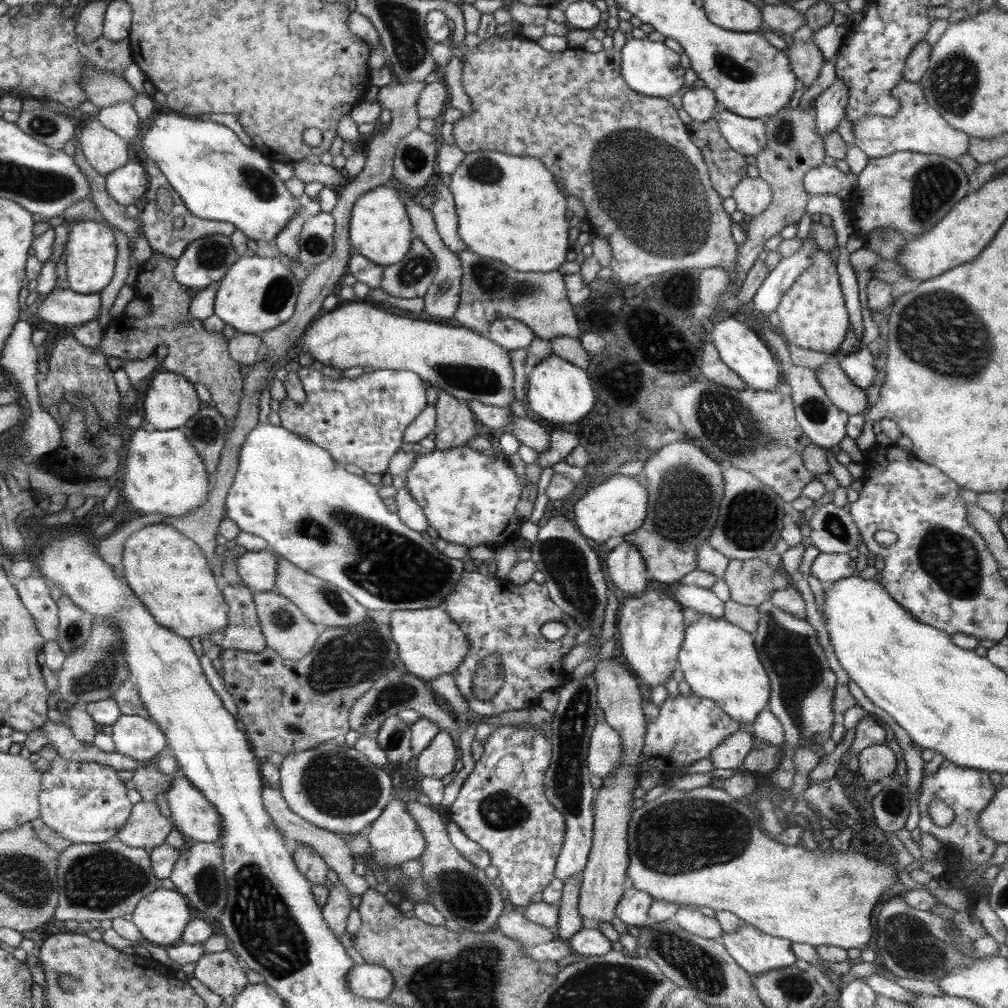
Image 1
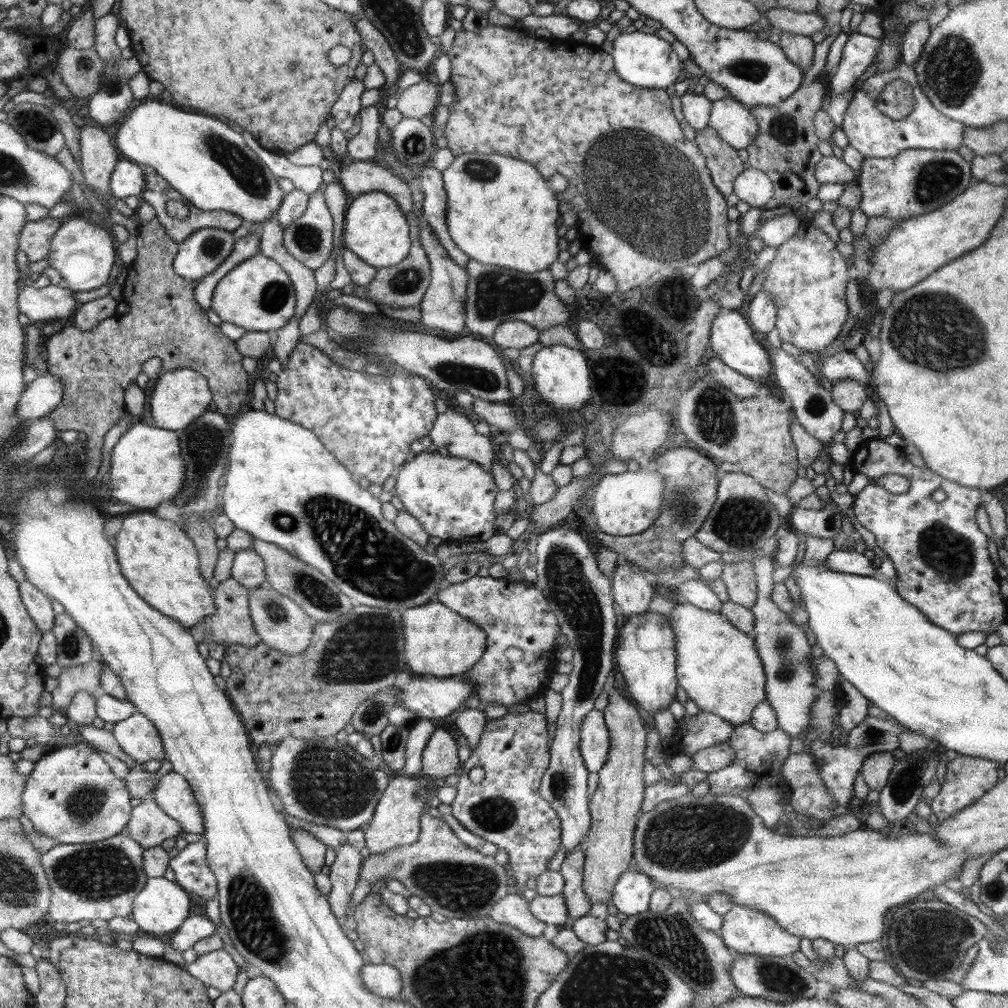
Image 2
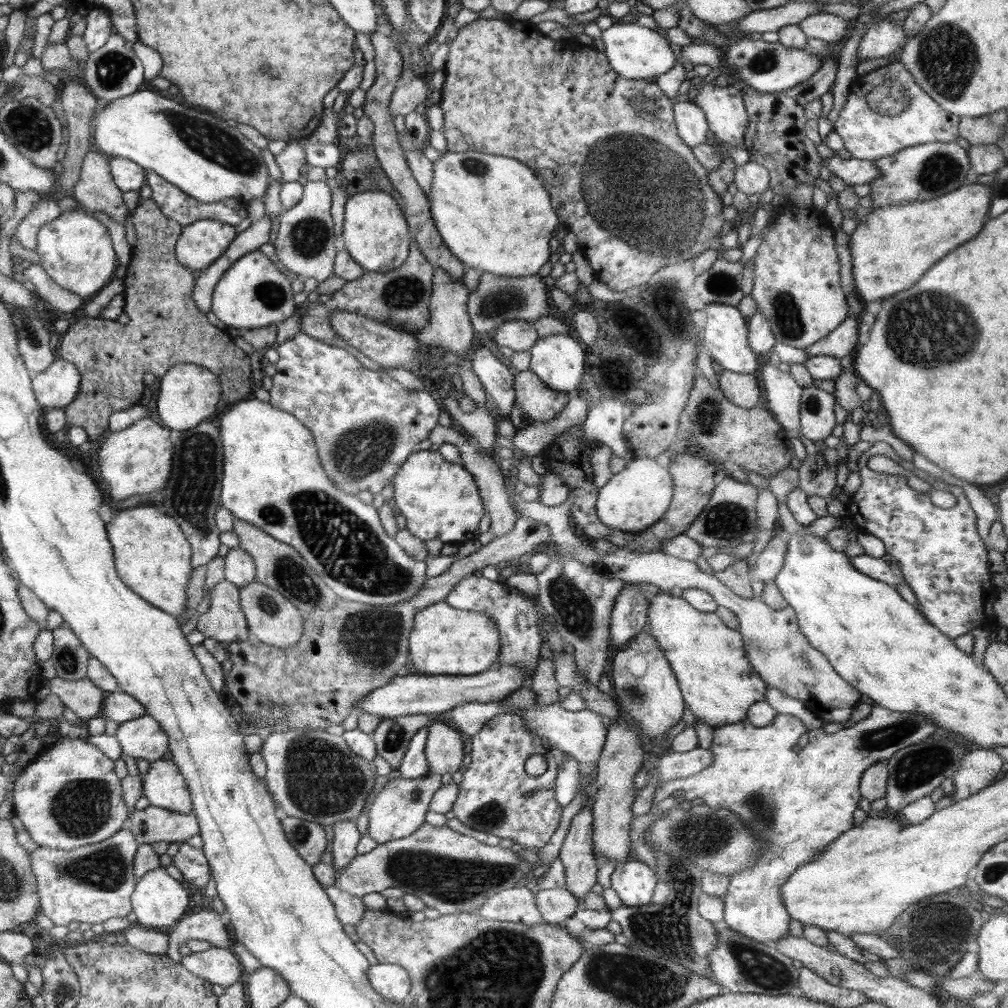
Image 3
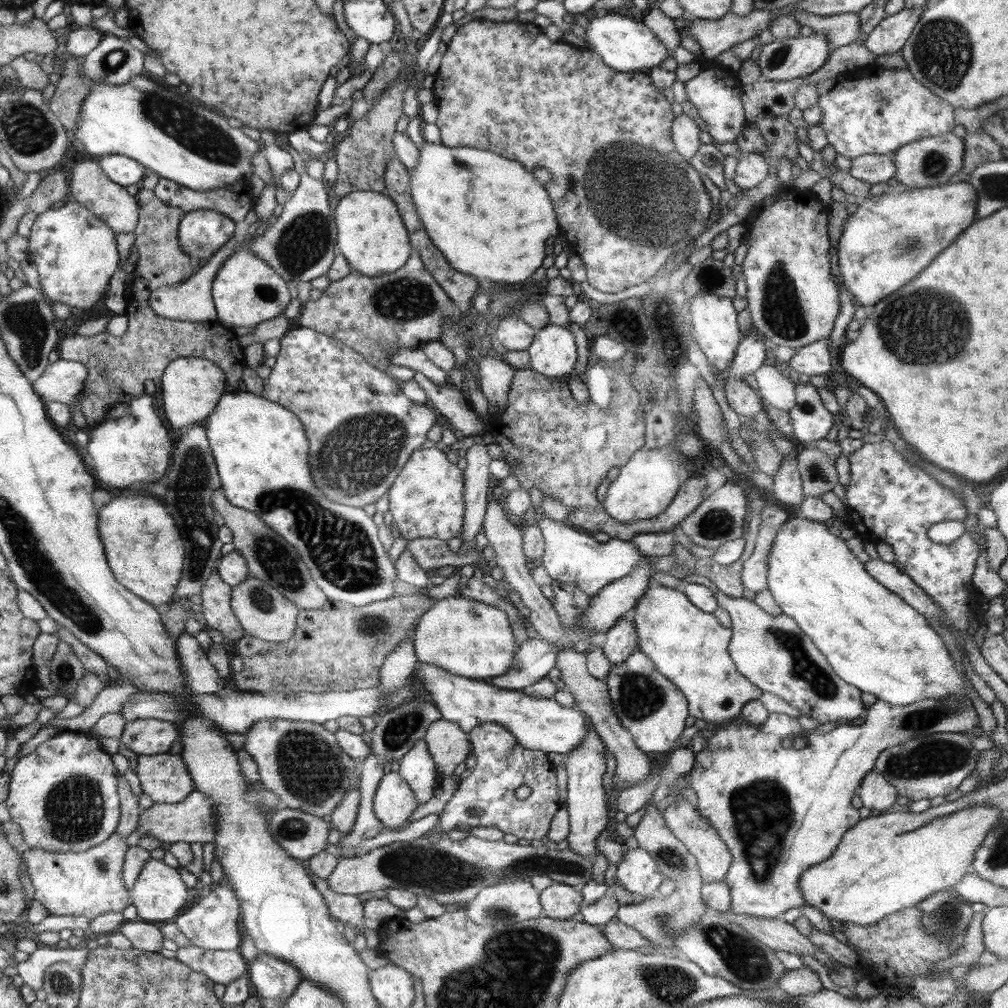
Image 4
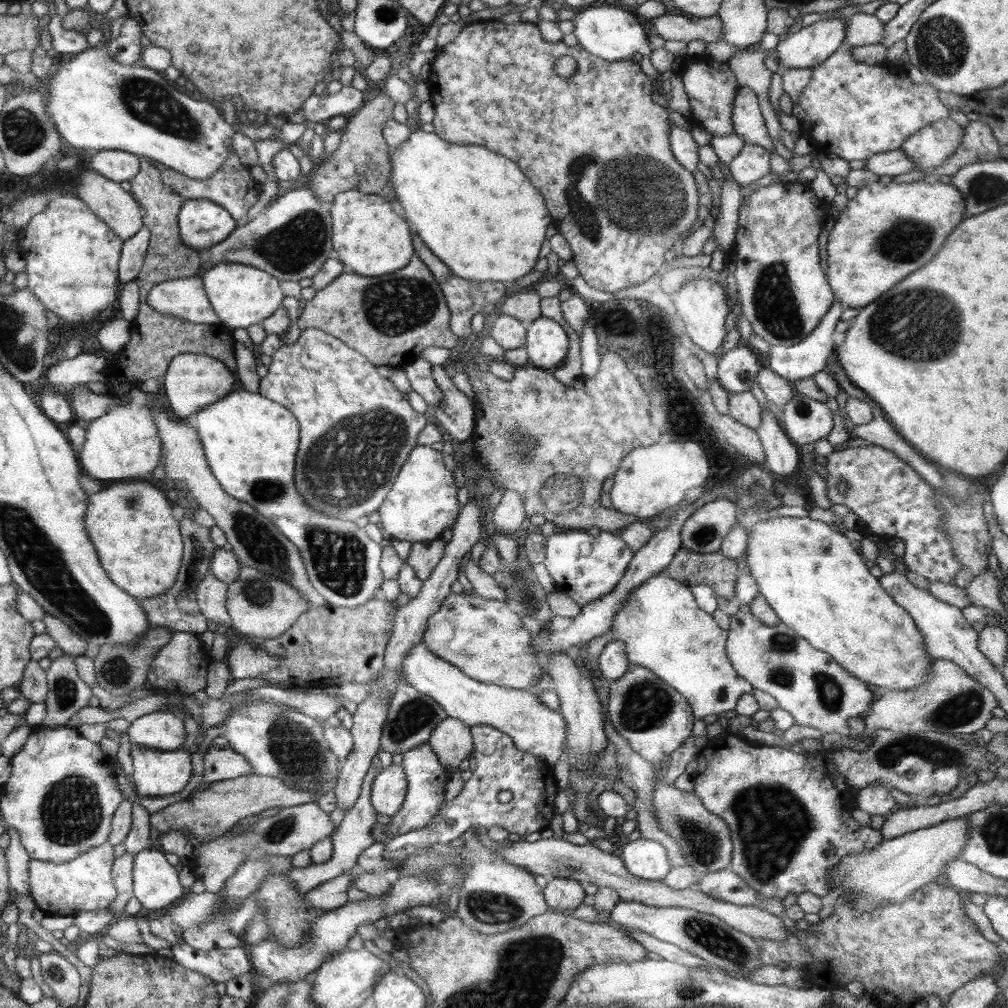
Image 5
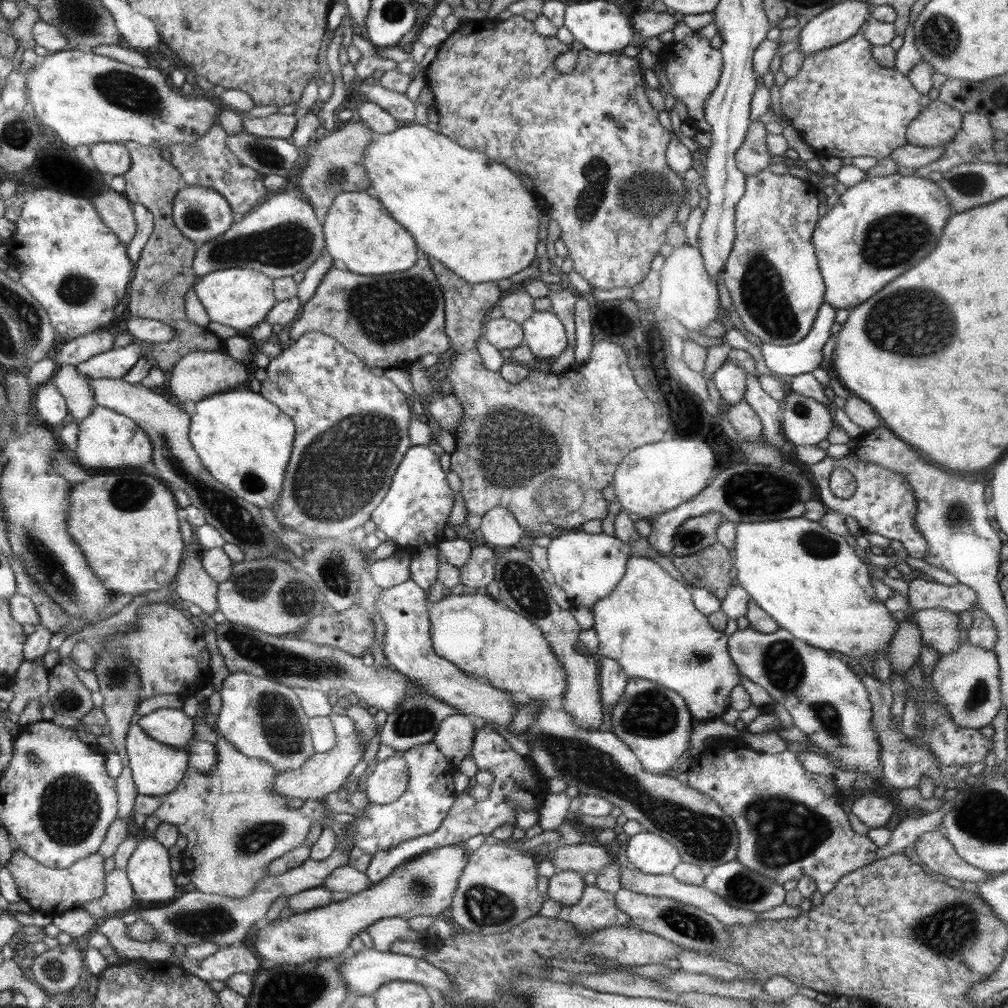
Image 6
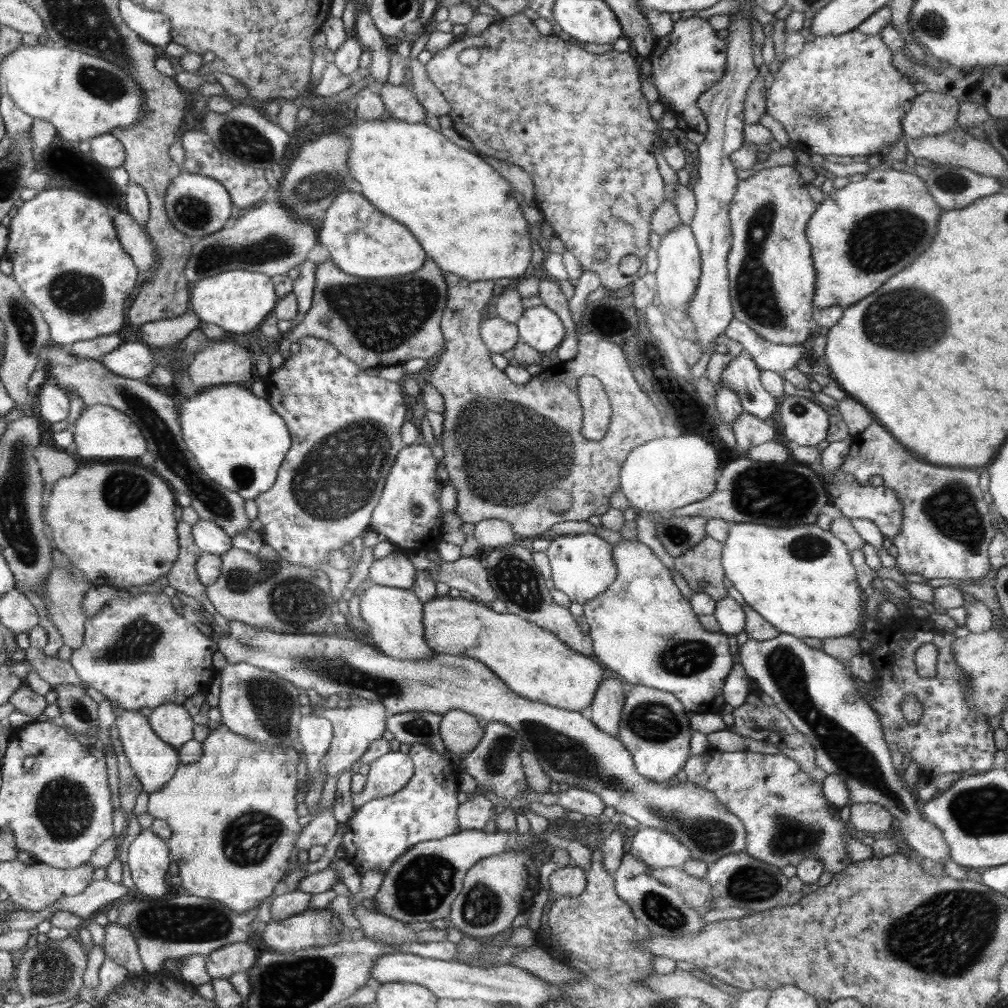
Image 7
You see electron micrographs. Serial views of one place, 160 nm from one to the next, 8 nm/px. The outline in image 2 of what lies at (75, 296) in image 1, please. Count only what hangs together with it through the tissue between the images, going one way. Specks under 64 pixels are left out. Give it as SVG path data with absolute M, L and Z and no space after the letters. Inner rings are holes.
M31 282L23 287L19 285L17 305L19 312L26 314L30 322L44 320L50 323L72 316L80 306L73 290L65 285L50 283L44 288L35 288Z

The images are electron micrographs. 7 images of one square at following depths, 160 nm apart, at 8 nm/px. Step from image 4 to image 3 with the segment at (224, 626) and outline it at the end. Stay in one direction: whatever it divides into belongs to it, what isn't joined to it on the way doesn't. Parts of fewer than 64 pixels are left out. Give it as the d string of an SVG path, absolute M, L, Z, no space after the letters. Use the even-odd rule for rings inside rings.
M226 578L209 587L211 589L210 606L207 612L197 614L197 629L204 634L205 638L213 638L225 645L246 640L249 630L240 604L239 587Z

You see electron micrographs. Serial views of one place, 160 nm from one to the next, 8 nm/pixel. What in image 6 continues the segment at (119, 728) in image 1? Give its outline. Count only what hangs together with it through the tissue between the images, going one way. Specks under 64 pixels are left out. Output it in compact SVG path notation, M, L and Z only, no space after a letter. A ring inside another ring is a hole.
M160 708L141 717L138 724L150 738L177 748L183 748L195 736L193 718L188 717L183 709Z

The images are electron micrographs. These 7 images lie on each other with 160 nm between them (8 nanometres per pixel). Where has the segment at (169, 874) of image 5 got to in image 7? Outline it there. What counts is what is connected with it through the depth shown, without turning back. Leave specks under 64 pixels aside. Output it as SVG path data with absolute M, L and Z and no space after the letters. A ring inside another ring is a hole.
M141 830L128 848L132 881L146 898L157 899L168 891L166 876L171 864L167 842L150 830Z

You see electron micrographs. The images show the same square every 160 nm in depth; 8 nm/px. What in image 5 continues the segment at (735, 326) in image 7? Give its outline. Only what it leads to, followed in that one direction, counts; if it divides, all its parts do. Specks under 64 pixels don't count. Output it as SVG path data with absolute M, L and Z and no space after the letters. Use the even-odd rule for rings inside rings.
M835 299L831 309L824 315L819 325L808 334L801 342L794 345L772 345L770 346L770 369L774 374L782 376L791 382L796 382L804 378L814 377L818 372L824 371L828 362L828 356L834 352L832 336L834 329L840 320L840 315L846 306Z

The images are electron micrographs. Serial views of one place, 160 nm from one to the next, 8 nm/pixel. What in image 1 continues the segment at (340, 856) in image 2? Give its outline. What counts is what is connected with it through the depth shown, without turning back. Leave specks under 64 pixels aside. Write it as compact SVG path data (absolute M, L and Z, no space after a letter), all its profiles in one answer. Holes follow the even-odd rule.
M340 880L329 892L327 903L321 908L324 920L329 924L331 931L338 937L346 931L346 921L350 911L354 909L351 901L352 895L340 883Z

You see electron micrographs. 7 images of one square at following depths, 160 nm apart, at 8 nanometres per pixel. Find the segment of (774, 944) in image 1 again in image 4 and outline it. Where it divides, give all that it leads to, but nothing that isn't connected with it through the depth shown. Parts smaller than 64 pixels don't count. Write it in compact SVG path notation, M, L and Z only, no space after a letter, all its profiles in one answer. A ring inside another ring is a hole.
M956 697L943 701L928 698L908 706L892 706L877 700L866 710L866 717L860 722L839 723L833 730L822 734L804 733L798 717L788 709L769 713L760 726L742 721L714 730L708 735L708 746L695 754L694 766L682 776L698 795L700 816L709 820L732 854L731 865L723 881L732 891L731 912L758 918L779 918L790 908L802 907L805 900L800 891L800 876L808 867L828 860L836 852L842 836L860 822L853 796L866 773L873 770L879 754L919 735L964 733L978 724L978 713L972 701ZM802 734L807 742L804 748L782 747L781 741L785 736Z

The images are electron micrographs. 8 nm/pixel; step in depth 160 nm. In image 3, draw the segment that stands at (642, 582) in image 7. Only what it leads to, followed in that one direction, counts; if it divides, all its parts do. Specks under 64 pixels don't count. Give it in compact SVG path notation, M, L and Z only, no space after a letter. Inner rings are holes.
M660 591L650 601L647 615L647 631L659 642L677 678L685 706L697 719L704 720L713 728L736 724L747 718L748 709L754 703L765 700L768 686L748 660L740 631L728 628L715 613L699 612L673 591Z

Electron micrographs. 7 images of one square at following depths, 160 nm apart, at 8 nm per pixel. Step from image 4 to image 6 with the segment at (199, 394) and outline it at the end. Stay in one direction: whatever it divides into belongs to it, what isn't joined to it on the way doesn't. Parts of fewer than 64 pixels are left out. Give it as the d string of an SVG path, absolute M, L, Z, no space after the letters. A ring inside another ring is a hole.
M196 351L182 356L169 373L170 392L174 402L182 406L186 400L199 402L213 394L235 390L239 384L248 380L248 368L244 362L236 360L224 351Z

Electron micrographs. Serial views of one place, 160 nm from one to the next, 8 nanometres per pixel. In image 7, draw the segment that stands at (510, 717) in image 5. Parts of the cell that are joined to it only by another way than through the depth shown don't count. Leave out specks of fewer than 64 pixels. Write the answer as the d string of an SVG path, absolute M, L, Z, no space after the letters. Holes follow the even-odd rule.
M368 582L362 588L360 612L379 651L398 660L428 660L433 650L424 636L423 602L411 589L392 588Z

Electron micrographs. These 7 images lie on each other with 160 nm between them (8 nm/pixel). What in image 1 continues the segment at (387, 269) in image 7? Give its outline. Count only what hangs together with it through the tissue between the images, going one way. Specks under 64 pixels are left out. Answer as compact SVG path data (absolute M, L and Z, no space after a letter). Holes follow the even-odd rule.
M384 185L377 186L356 199L349 222L349 241L358 254L383 267L400 262L412 246L412 223L400 193Z

